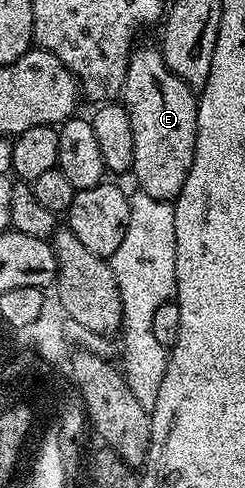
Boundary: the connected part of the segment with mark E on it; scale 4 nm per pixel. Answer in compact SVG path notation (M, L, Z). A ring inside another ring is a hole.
M136 47L129 58L125 74L125 86L121 93L123 109L129 114L129 126L133 126L133 166L131 172L139 185L138 191L149 194L158 200L174 201L179 191L185 186L185 178L191 169L197 138L197 110L199 101L196 93L165 62L158 47Z

